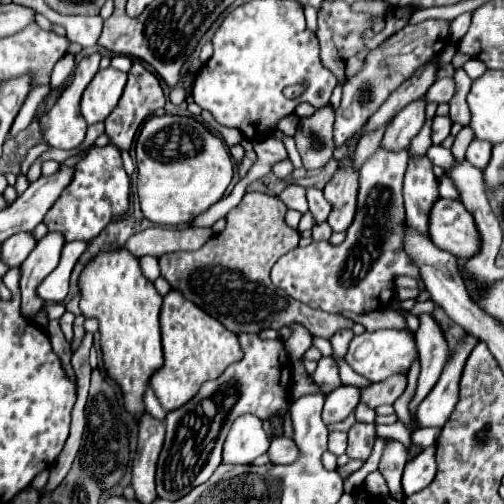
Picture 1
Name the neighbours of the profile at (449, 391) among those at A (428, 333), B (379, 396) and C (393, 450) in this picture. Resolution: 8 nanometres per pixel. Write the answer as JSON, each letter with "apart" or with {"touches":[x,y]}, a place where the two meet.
{"A":{"touches":[430,390]},"B":"apart","C":"apart"}

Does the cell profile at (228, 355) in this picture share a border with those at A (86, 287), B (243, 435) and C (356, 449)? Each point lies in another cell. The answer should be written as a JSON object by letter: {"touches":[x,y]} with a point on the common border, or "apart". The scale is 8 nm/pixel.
{"A":{"touches":[160,341]},"B":"apart","C":"apart"}

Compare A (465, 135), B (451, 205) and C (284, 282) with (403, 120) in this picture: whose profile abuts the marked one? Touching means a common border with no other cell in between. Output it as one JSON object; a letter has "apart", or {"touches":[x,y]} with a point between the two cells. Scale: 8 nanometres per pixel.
{"A":"apart","B":"apart","C":{"touches":[393,150]}}

